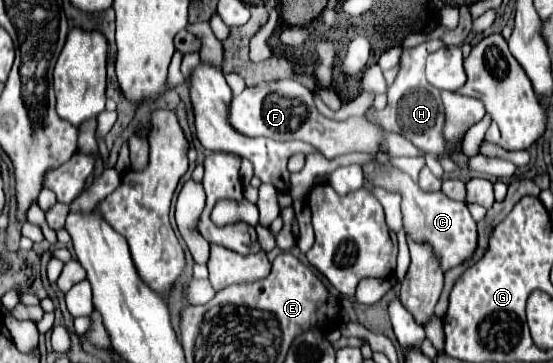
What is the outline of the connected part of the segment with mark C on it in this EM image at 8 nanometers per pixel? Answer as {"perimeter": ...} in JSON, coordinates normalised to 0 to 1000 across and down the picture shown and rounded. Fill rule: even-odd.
{"perimeter":[[[687,419],[687,424],[680,424],[680,435],[684,441],[676,452],[658,457],[658,485],[687,518],[727,534],[727,551],[731,551],[727,590],[731,590],[734,645],[749,667],[778,672],[778,683],[785,689],[785,705],[792,711],[792,727],[799,733],[799,749],[810,749],[810,744],[839,727],[843,716],[850,716],[864,678],[864,639],[861,639],[861,612],[854,606],[846,573],[835,556],[814,551],[803,529],[763,529],[738,479],[731,479],[720,463],[702,452],[698,424]]]}

